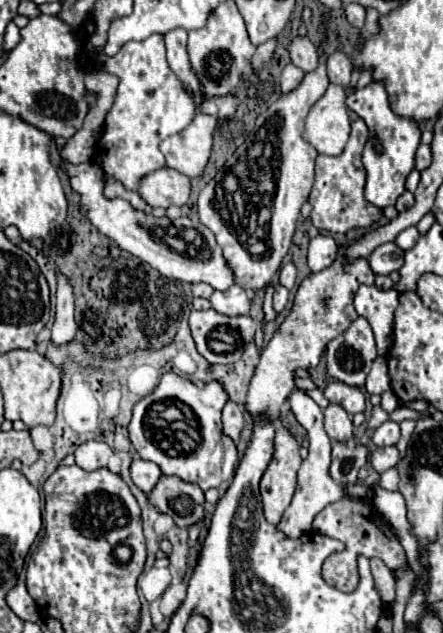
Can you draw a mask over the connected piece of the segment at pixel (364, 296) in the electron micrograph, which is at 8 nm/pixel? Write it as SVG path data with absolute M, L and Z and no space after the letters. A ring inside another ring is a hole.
M360 285L354 295L354 307L360 317L364 317L376 337L378 353L386 355L392 335L392 313L398 305L398 291L376 289L376 285Z

